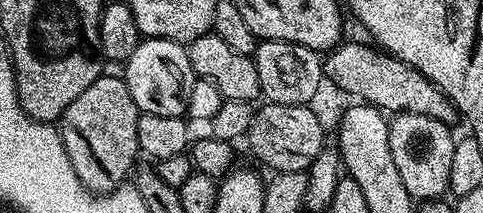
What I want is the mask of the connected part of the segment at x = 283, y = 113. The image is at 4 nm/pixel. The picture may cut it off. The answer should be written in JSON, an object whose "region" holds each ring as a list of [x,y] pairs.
{"region":[[[264,103],[256,111],[251,128],[245,137],[245,144],[263,164],[276,172],[306,172],[325,147],[323,124],[314,112],[314,107],[306,104],[273,104]]]}

